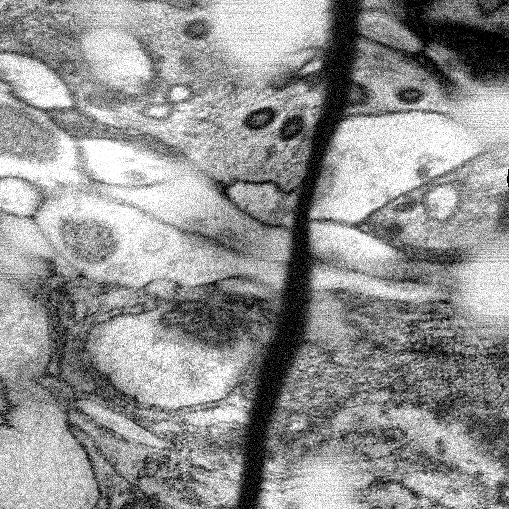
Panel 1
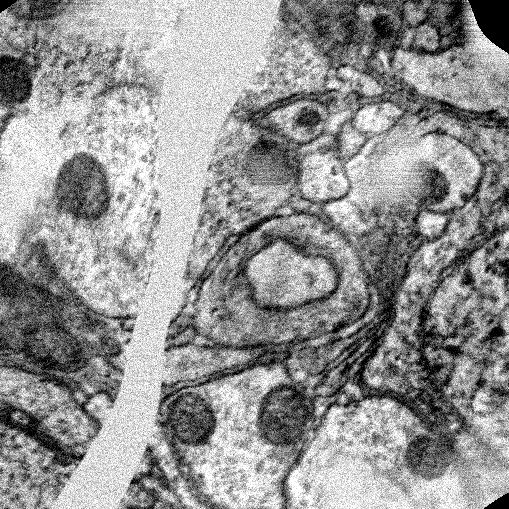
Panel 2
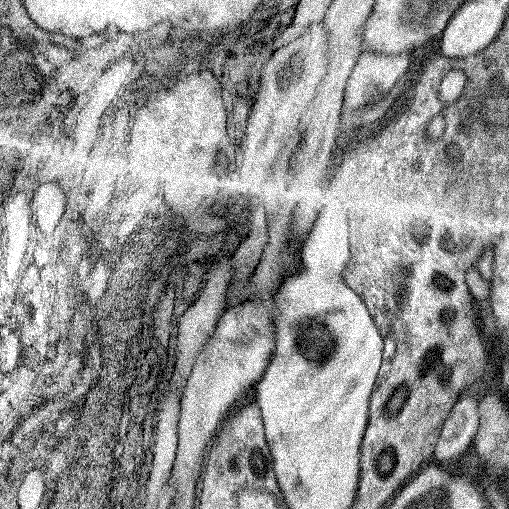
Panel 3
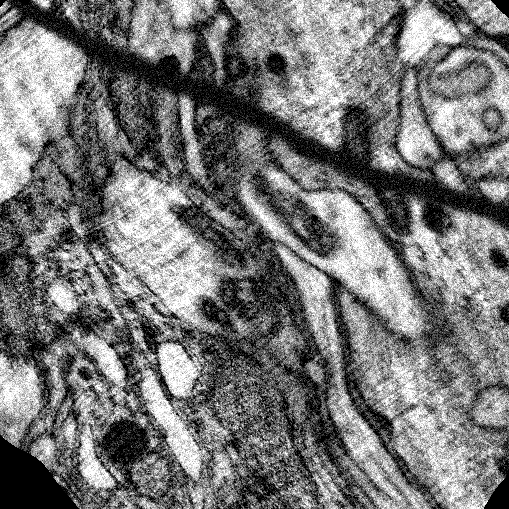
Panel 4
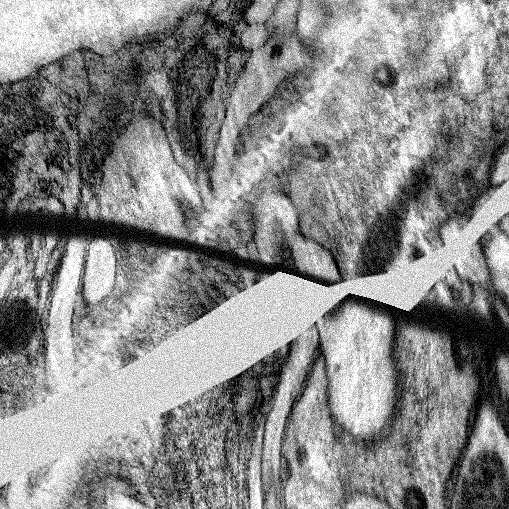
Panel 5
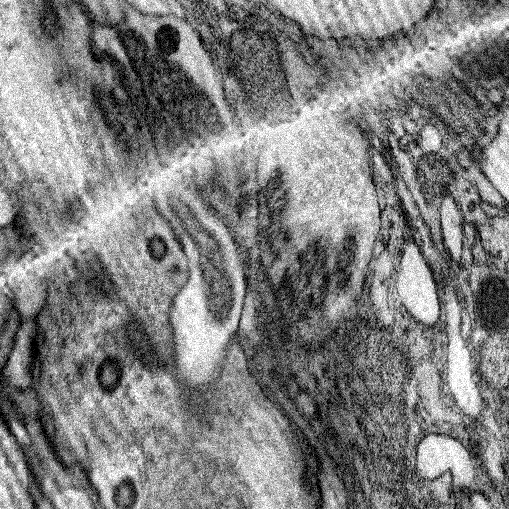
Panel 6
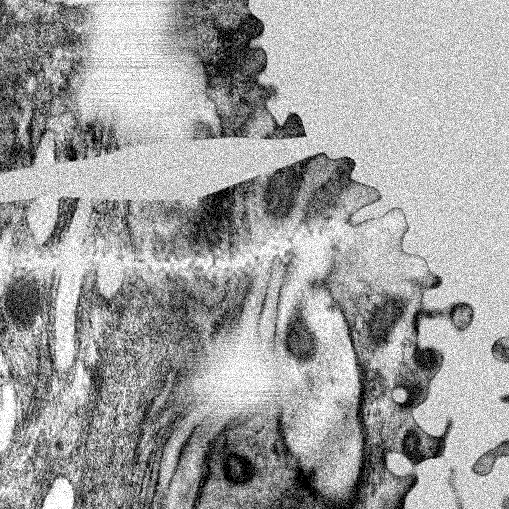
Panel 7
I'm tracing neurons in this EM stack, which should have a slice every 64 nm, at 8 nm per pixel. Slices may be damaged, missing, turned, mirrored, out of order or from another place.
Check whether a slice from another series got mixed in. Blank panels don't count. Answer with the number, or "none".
2

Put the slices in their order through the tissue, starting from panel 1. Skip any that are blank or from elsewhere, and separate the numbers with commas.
1, 3, 7, 5, 4, 6

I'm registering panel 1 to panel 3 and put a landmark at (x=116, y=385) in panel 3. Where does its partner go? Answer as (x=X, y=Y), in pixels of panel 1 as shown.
(x=390, y=364)

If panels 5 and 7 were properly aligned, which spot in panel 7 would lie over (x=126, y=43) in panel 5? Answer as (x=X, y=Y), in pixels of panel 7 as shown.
(x=188, y=1)

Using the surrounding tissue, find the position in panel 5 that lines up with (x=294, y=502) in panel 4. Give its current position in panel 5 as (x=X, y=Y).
(x=204, y=503)

